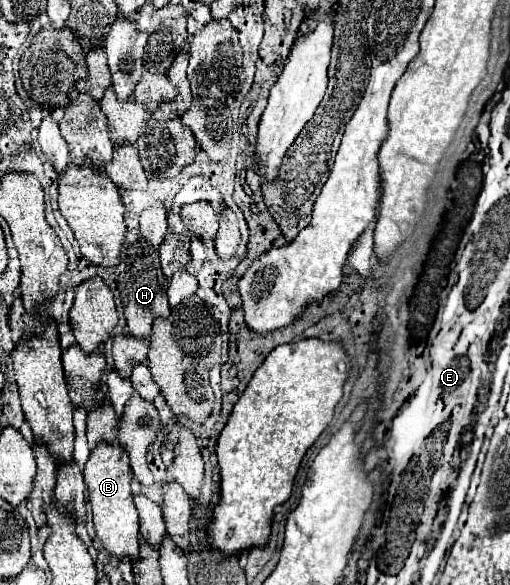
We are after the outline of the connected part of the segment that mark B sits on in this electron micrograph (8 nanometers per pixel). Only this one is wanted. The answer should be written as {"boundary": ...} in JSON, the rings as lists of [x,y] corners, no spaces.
{"boundary":[[[98,444],[90,452],[90,460],[84,468],[84,482],[88,488],[88,500],[94,512],[96,536],[100,538],[104,550],[114,558],[128,558],[138,562],[140,556],[140,534],[138,534],[138,512],[134,506],[134,496],[130,490],[132,470],[128,464],[128,454],[118,444]]]}

